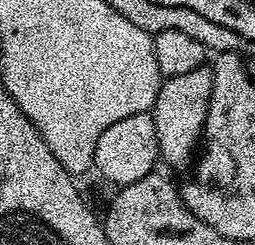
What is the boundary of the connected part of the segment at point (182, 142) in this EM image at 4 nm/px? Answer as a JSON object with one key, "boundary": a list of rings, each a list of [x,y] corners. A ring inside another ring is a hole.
{"boundary":[[[207,65],[194,68],[191,72],[182,72],[182,76],[170,76],[161,81],[156,103],[152,105],[150,113],[158,132],[163,165],[165,162],[176,170],[193,165],[198,147],[204,138],[204,121],[208,115],[210,92],[213,88],[214,76]]]}

